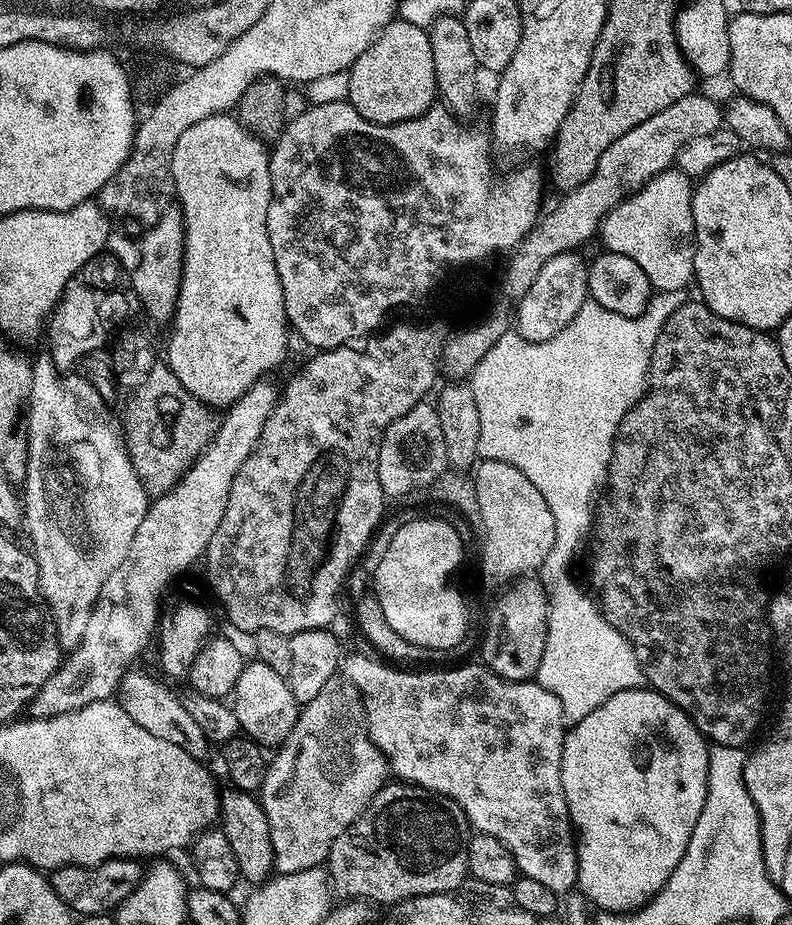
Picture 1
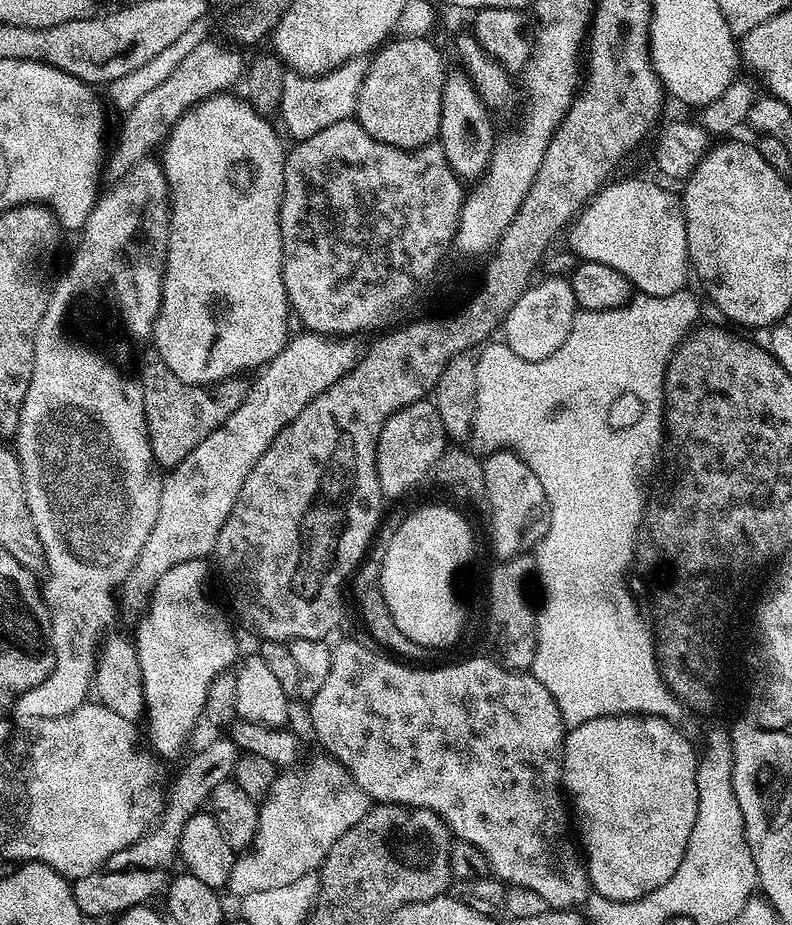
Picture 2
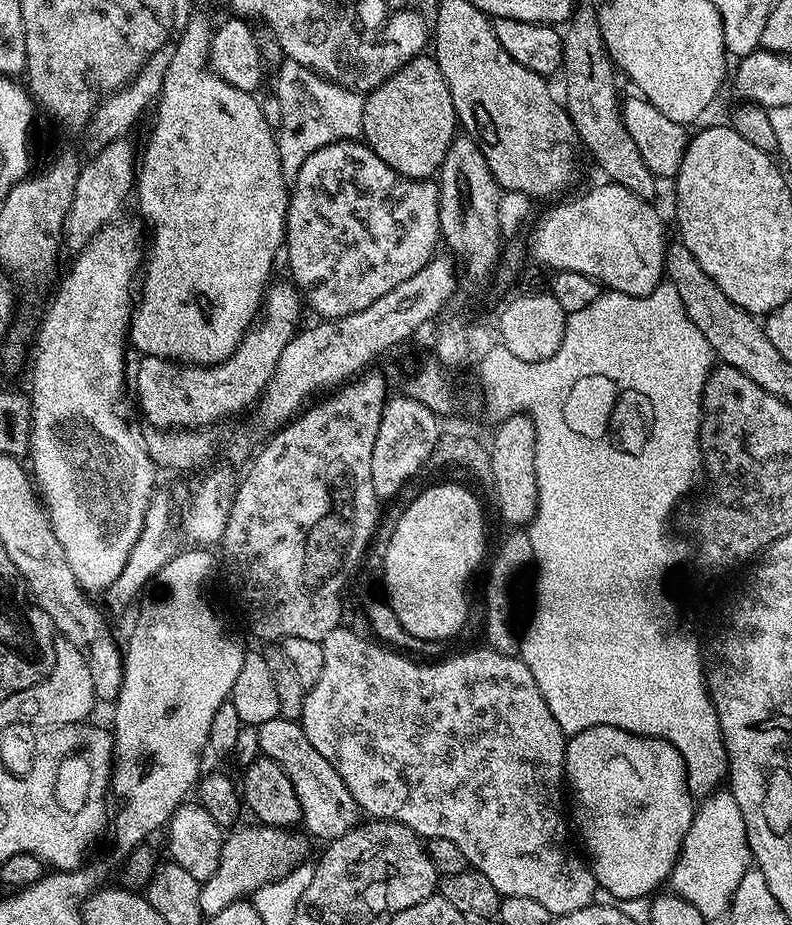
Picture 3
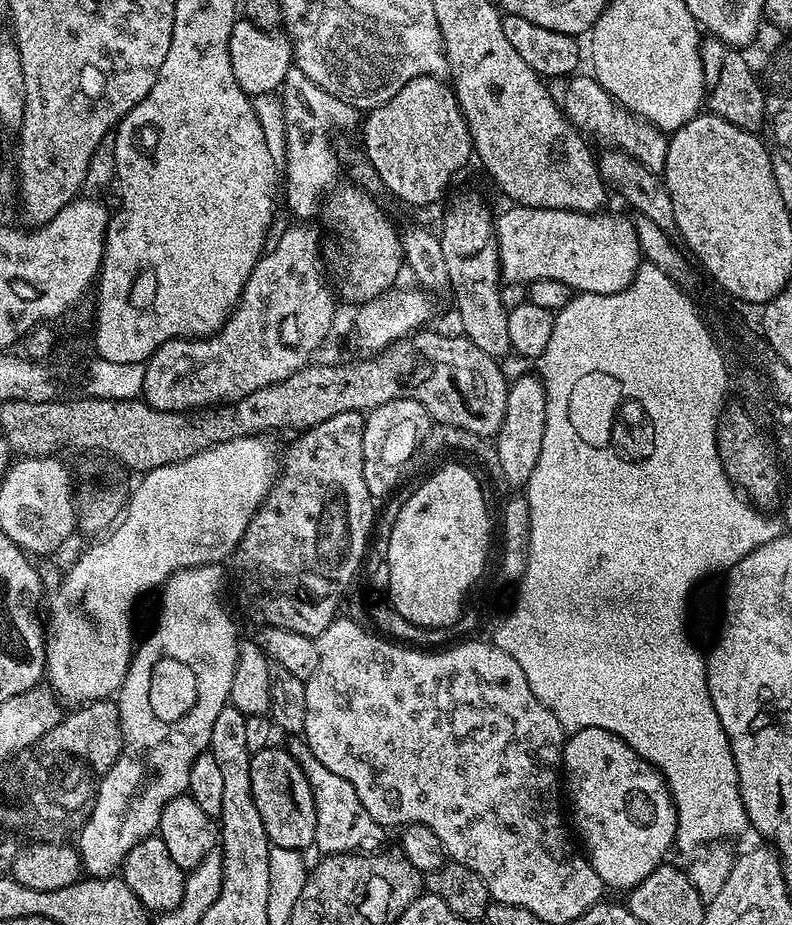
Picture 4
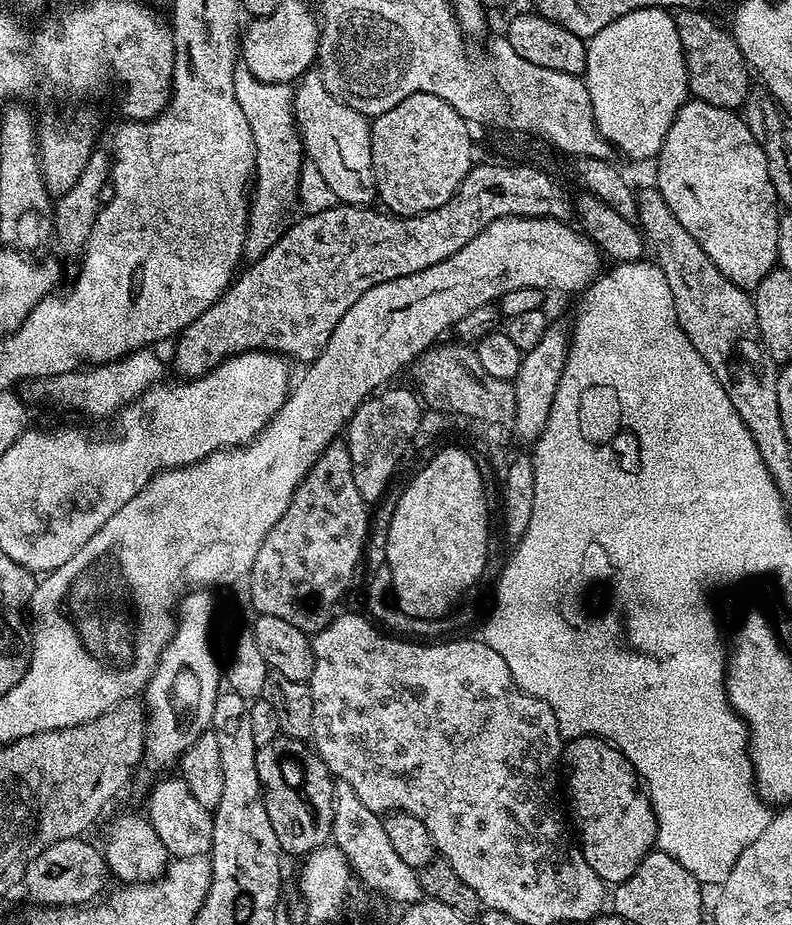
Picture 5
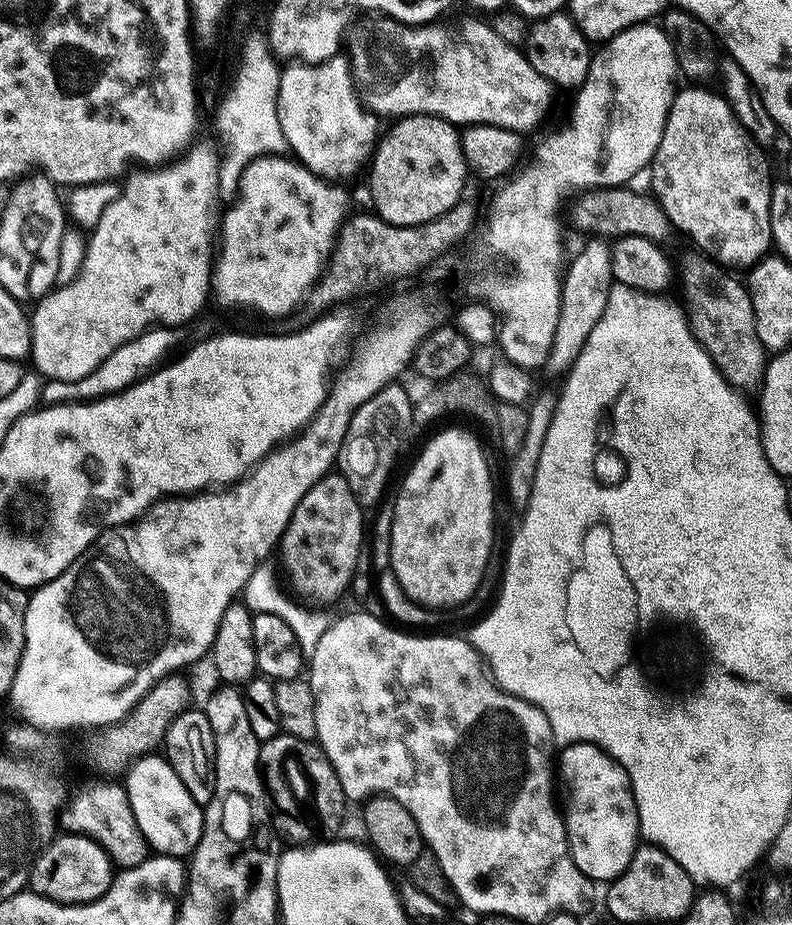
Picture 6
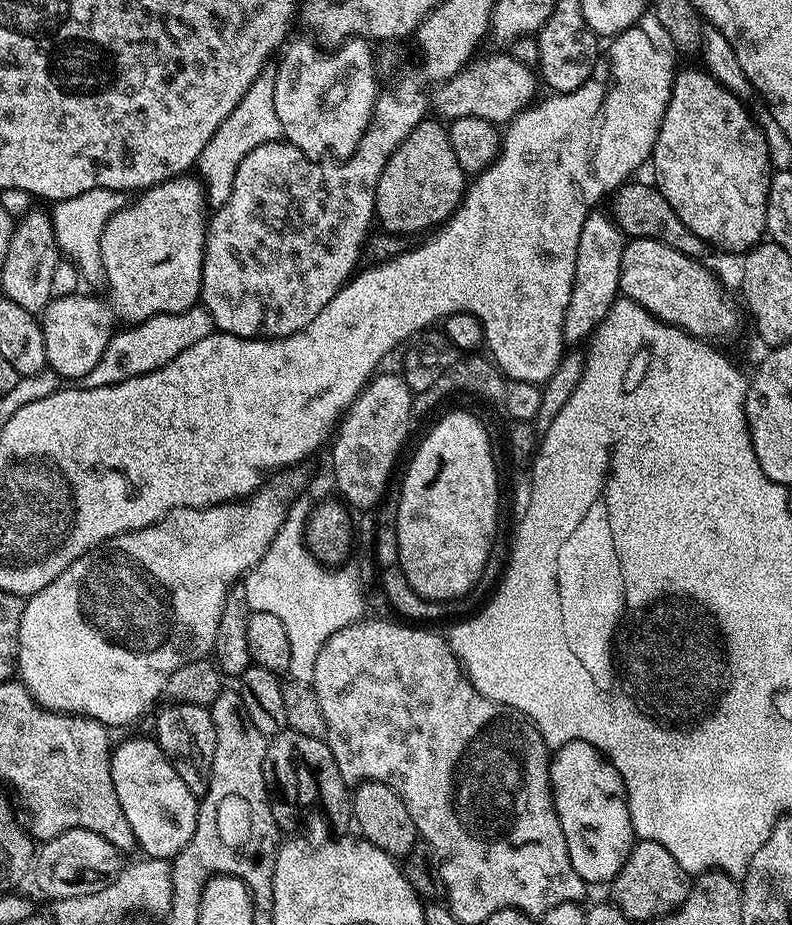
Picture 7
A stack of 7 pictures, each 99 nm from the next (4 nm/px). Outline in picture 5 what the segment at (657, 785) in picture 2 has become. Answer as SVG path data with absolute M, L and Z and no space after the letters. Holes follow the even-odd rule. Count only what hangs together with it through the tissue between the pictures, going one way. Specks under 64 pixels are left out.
M579 736L567 741L562 748L562 764L569 772L566 808L574 828L576 823L580 831L578 847L605 885L618 885L638 870L642 858L653 851L656 843L656 815L648 794L642 790L626 757L598 736Z

